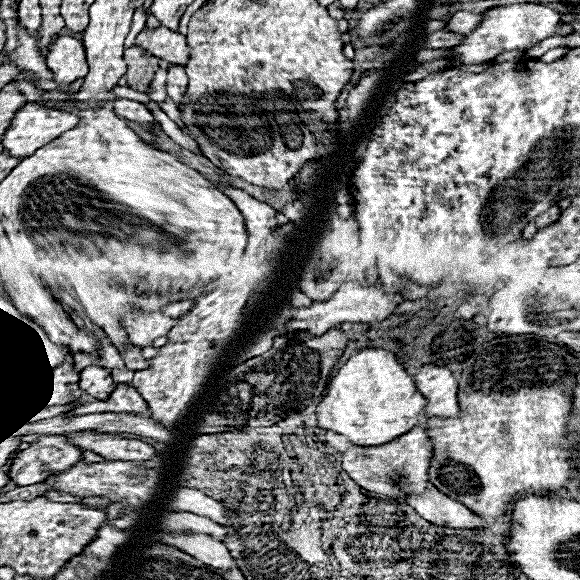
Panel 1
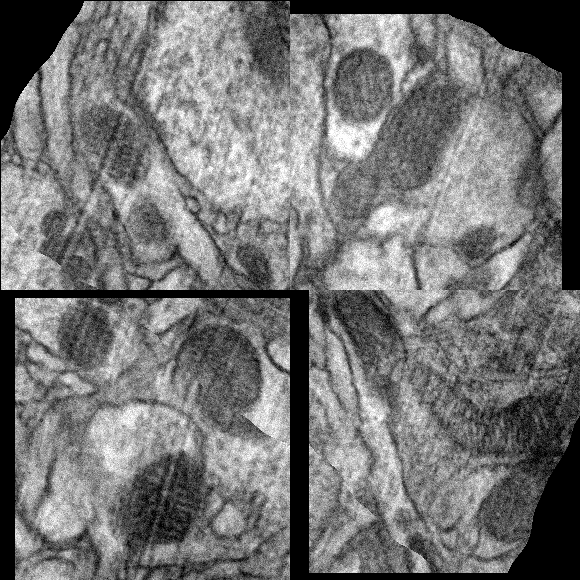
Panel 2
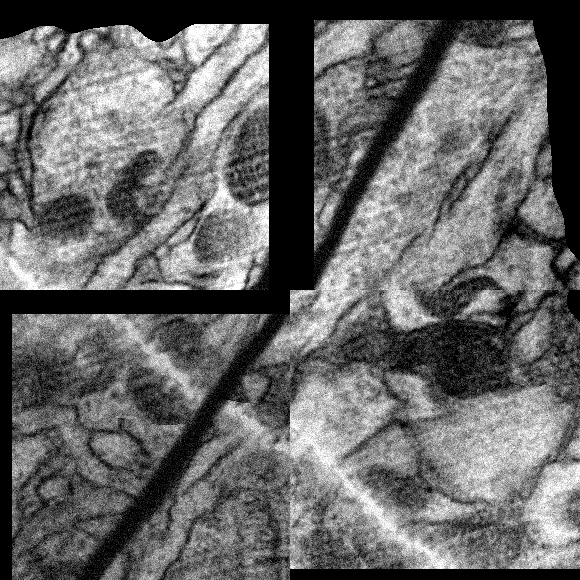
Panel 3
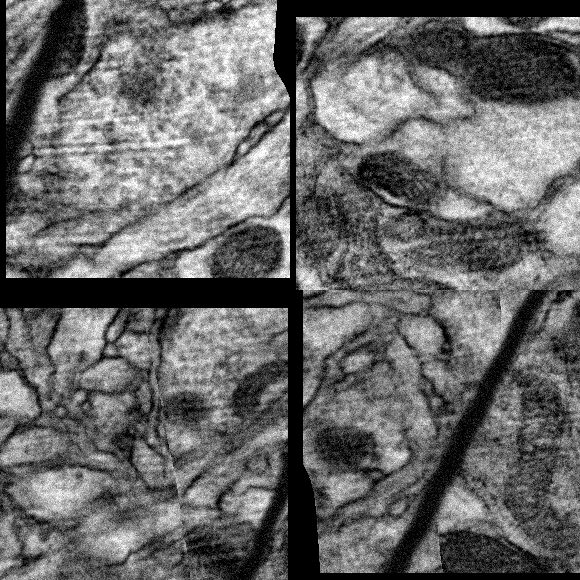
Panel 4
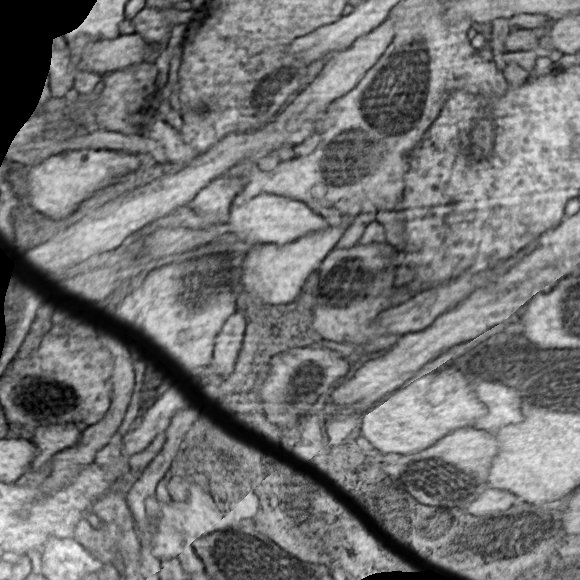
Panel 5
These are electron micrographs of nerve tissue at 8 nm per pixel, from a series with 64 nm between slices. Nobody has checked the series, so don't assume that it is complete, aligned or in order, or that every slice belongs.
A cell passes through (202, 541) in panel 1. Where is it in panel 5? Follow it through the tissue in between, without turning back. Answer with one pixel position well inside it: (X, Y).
(172, 530)

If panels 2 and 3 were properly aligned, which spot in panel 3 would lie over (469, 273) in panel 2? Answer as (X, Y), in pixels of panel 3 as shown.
(403, 482)

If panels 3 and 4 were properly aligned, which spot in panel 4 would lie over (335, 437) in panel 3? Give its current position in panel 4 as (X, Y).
(354, 118)

